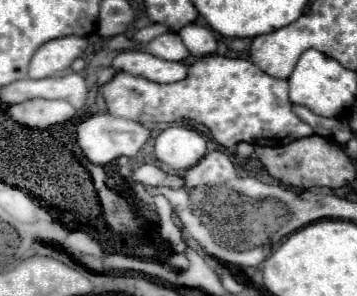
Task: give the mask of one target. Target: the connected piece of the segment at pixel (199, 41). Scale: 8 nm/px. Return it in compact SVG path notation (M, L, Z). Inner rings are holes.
M188 25L178 33L186 45L186 49L190 51L190 55L194 57L206 57L216 53L216 37L212 33L212 29L202 27L202 25Z

